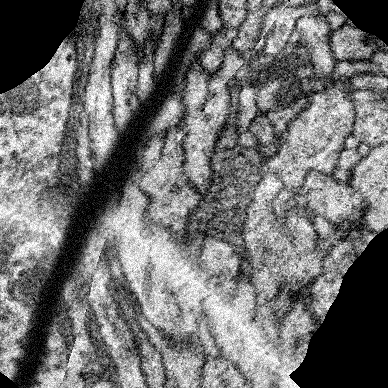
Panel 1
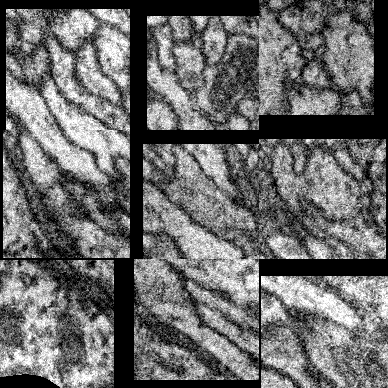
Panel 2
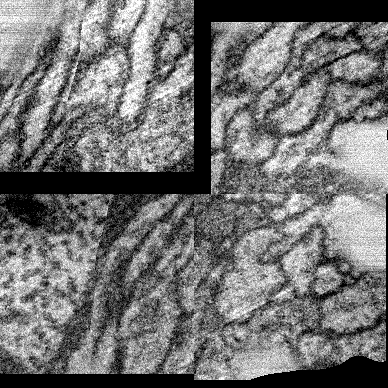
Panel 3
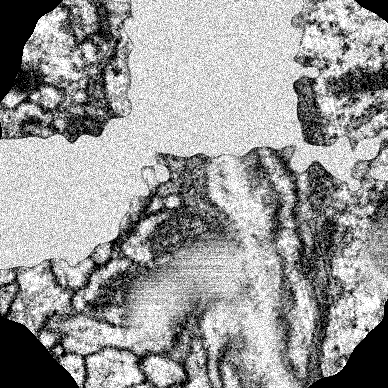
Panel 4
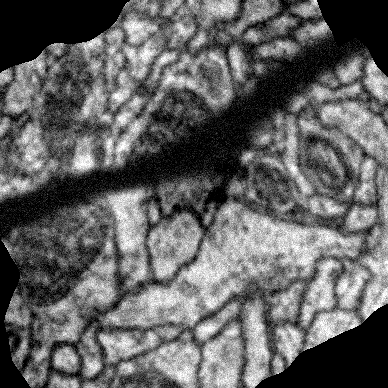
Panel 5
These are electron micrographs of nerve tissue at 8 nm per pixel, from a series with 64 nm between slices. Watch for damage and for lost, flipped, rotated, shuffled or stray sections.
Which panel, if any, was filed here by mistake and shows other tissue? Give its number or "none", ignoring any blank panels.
5

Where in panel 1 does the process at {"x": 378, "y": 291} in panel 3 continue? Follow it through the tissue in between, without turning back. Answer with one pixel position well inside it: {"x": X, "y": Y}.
{"x": 383, "y": 179}

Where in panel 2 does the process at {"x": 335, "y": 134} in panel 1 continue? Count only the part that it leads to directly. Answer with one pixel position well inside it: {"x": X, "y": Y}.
{"x": 275, "y": 58}

